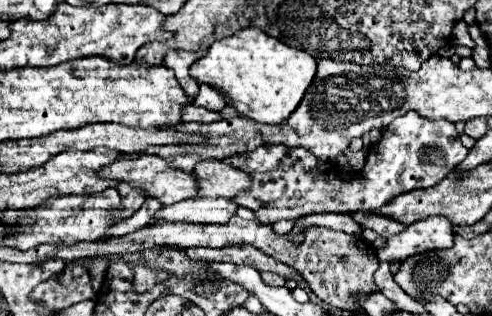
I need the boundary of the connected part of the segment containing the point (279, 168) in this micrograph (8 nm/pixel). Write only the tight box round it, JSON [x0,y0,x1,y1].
[226,111,468,223]

